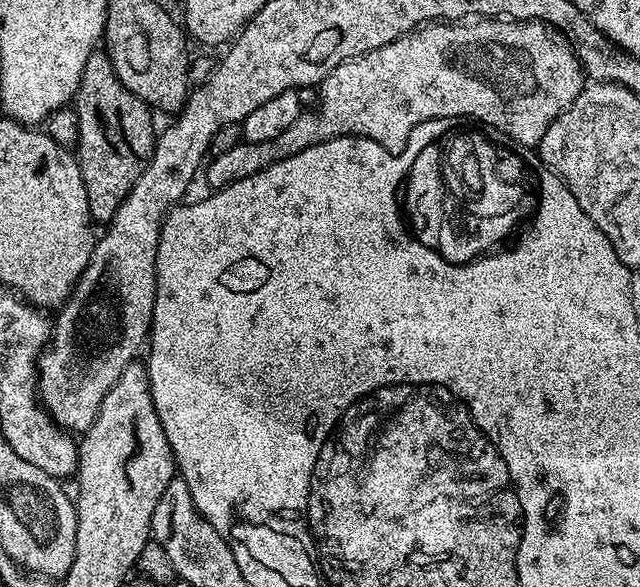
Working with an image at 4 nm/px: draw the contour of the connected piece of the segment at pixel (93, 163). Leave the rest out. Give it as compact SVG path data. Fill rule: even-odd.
M103 51L89 55L89 63L85 63L79 89L73 98L73 107L77 111L79 128L77 160L89 199L91 220L109 223L133 183L137 183L151 162L157 136L157 128L151 122L153 113L142 99L125 88L121 79L117 79L117 71L113 71L113 63Z

